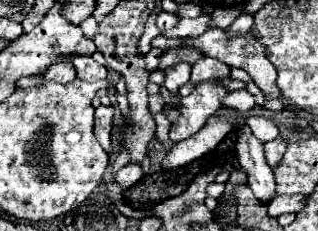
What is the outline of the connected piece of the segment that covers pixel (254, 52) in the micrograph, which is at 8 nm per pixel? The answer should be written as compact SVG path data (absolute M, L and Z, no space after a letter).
M212 27L204 35L194 37L194 39L188 39L186 45L192 45L192 47L200 49L204 55L210 55L210 57L220 59L222 63L226 63L230 67L244 69L252 77L252 81L264 91L266 97L282 97L280 89L276 87L276 67L268 61L268 55L264 53L264 45L260 45L256 41L256 37L252 37L252 29L248 33L244 33L244 35L230 35L228 29Z

